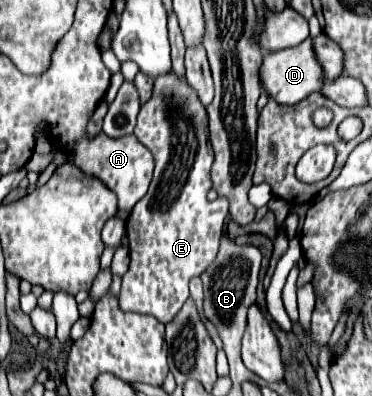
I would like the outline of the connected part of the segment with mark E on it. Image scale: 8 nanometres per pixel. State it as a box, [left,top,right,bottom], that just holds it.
[120,71,228,323]

